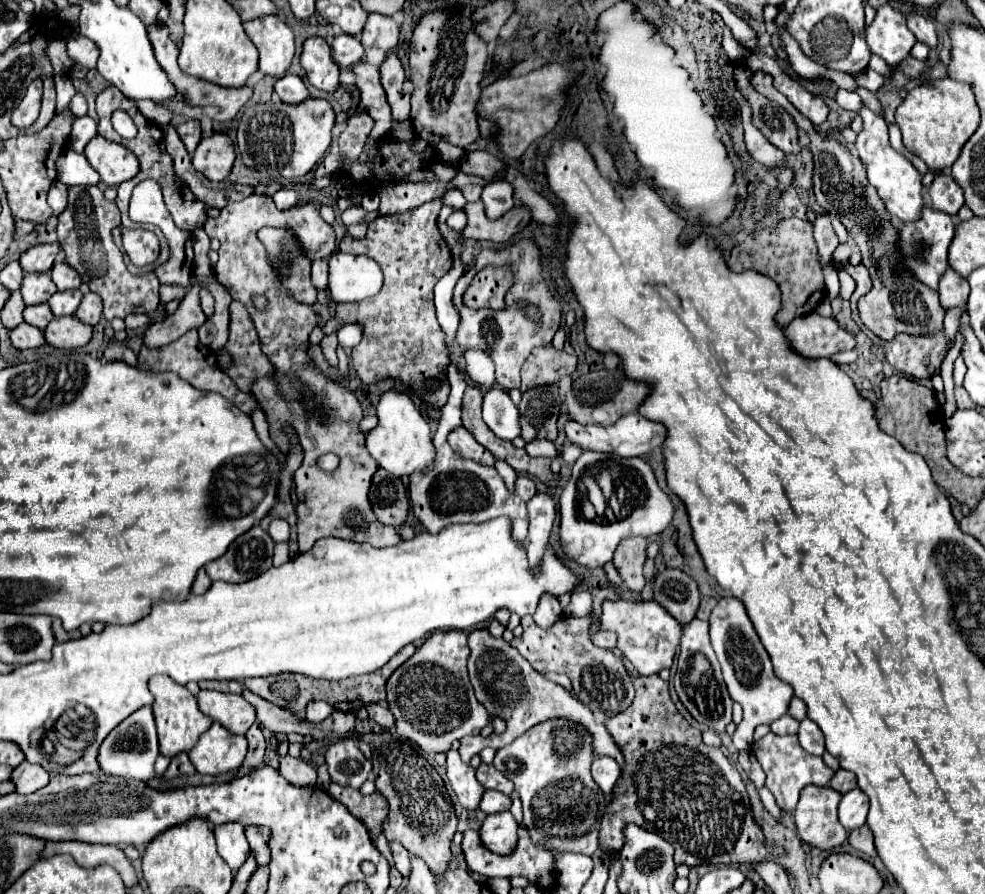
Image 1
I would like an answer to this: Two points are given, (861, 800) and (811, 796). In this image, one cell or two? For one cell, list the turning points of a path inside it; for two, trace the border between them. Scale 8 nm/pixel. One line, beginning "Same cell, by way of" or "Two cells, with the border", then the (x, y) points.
Two cells, with the border (843, 794), (842, 800), (840, 801), (839, 807), (837, 808), (837, 814), (840, 823), (849, 832)

